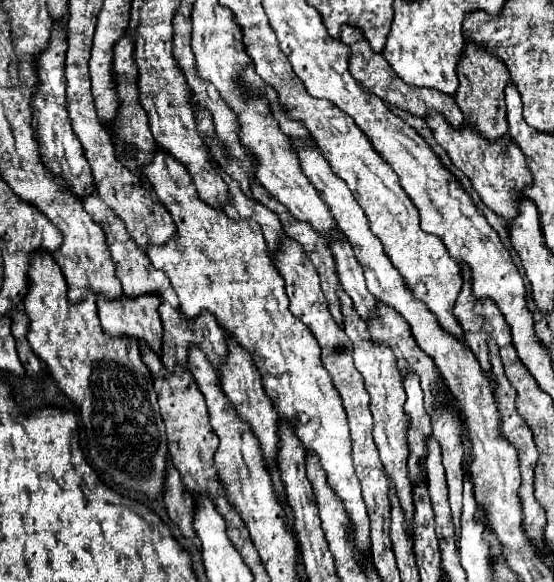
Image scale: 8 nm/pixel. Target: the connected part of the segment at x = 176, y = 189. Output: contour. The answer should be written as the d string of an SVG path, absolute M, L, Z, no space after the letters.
M160 149L154 155L154 163L146 165L144 177L152 183L154 193L178 227L174 241L160 247L152 245L146 251L152 265L168 275L180 297L180 311L188 319L202 311L212 313L218 325L250 353L278 417L290 423L304 451L320 459L330 489L340 497L350 517L356 551L366 561L370 553L368 513L350 457L350 431L342 399L320 363L320 347L314 335L288 309L284 279L268 257L262 229L256 221L236 223L222 211L202 203L186 167Z

